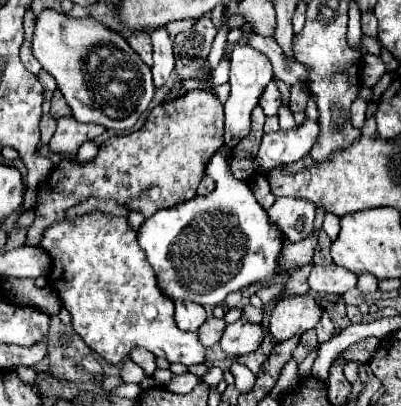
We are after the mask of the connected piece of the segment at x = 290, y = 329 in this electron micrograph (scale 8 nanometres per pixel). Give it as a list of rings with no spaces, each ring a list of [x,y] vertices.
[[[295,295],[295,297],[287,297],[281,299],[269,319],[269,333],[273,335],[275,341],[283,341],[289,339],[293,335],[303,335],[305,331],[313,329],[323,313],[323,305],[321,299],[327,303],[337,303],[339,297],[337,295],[323,295],[323,297],[315,297],[315,295]]]

